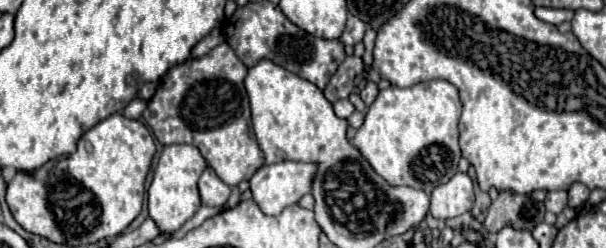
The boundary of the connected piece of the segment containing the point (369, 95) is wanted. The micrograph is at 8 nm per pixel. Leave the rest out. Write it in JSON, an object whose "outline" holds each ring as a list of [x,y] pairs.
{"outline":[[[368,82],[368,84],[360,90],[360,96],[362,96],[364,104],[370,106],[370,104],[376,100],[376,96],[378,96],[378,86],[376,86],[374,82]]]}

